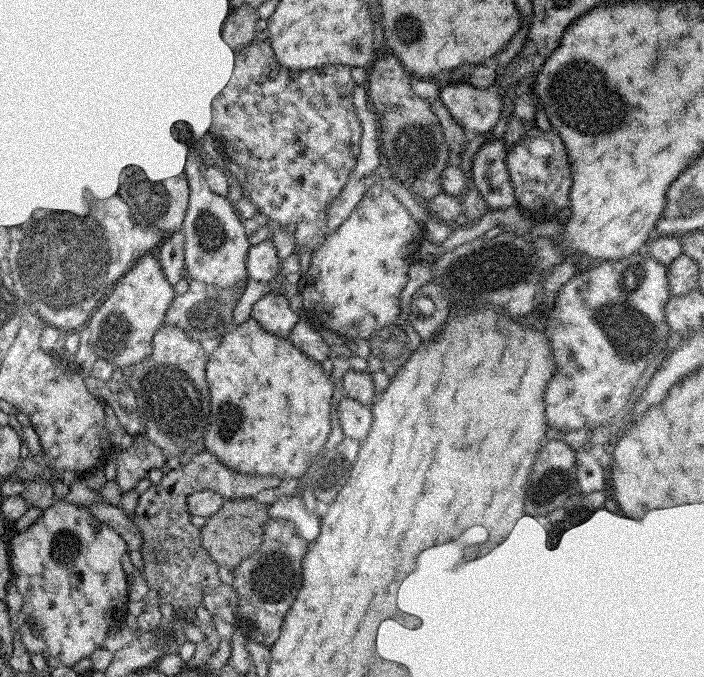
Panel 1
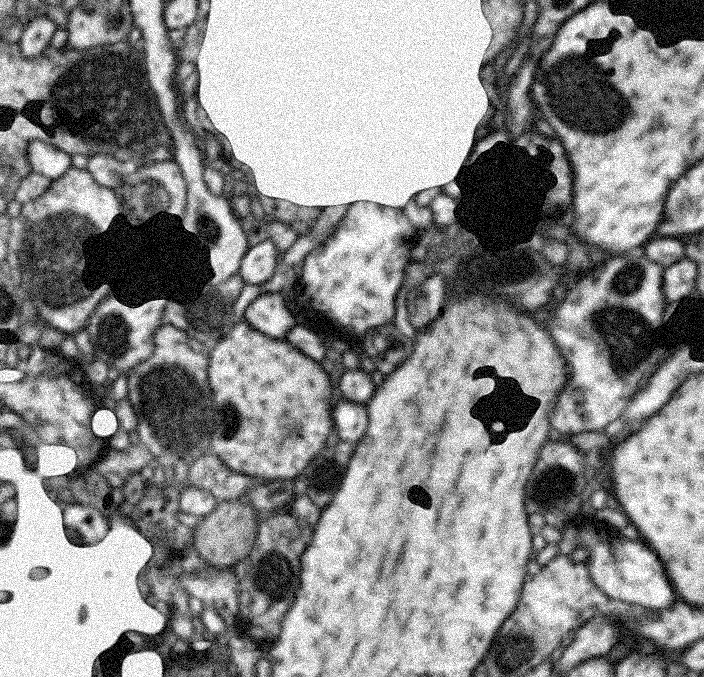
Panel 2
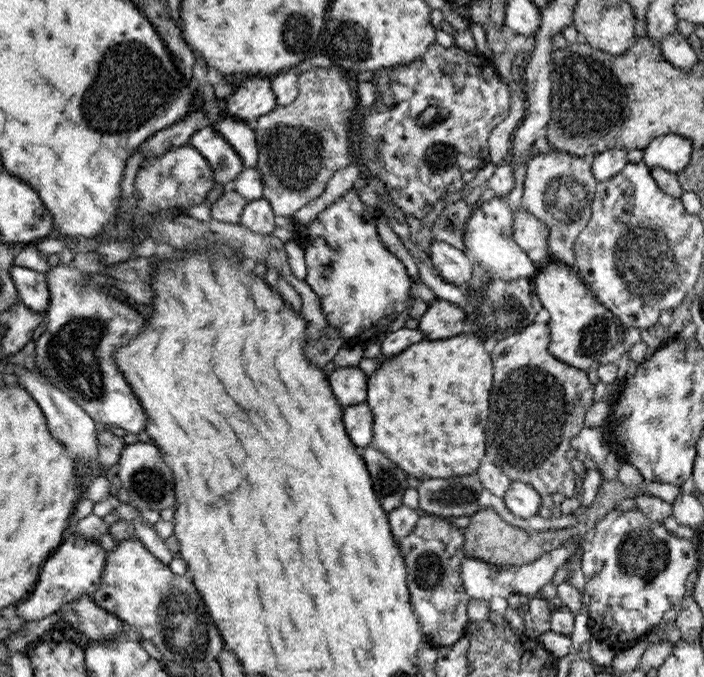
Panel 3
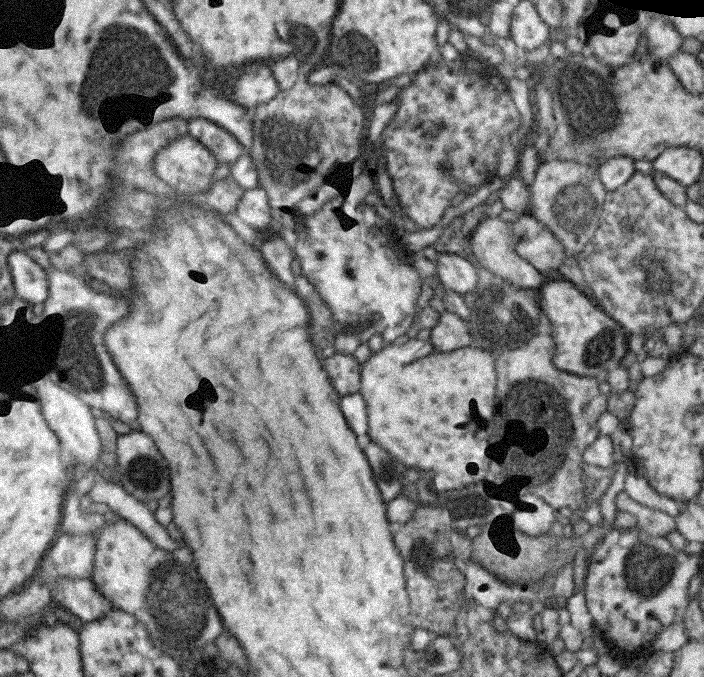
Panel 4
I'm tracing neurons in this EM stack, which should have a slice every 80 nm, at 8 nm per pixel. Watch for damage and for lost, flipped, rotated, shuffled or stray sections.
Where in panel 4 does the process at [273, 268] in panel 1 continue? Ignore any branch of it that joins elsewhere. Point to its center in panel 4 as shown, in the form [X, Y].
[454, 273]

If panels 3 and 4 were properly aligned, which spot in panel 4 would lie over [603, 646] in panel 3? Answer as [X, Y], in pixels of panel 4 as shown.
[607, 658]

